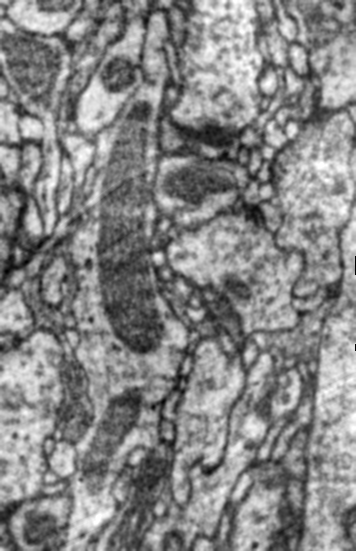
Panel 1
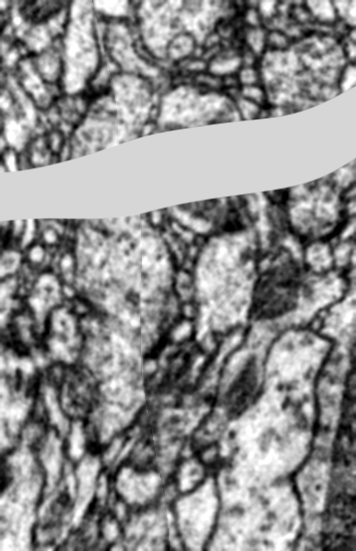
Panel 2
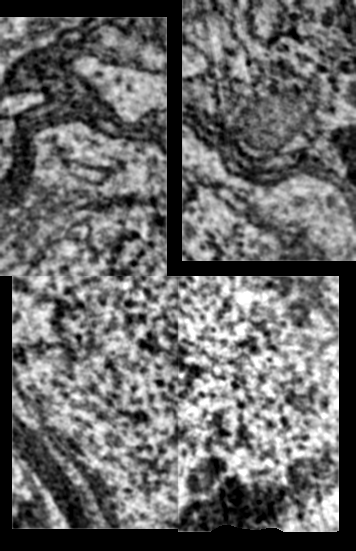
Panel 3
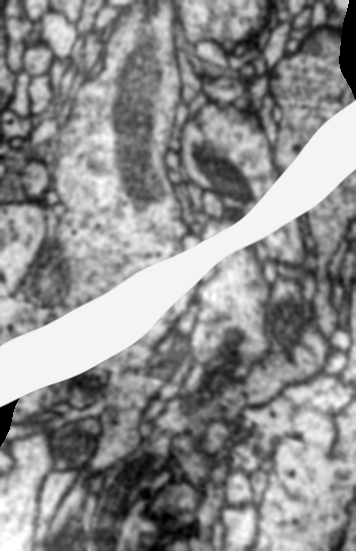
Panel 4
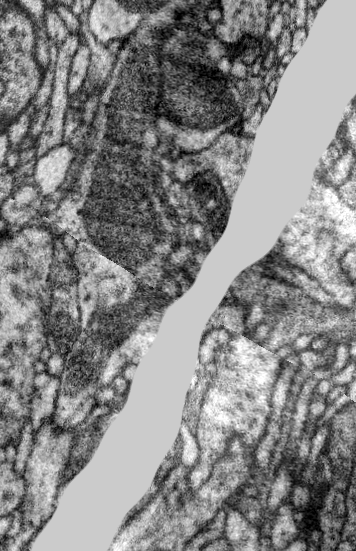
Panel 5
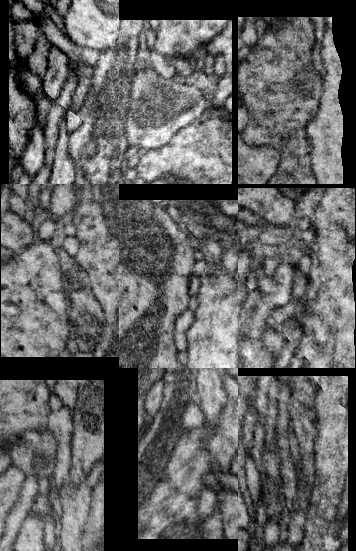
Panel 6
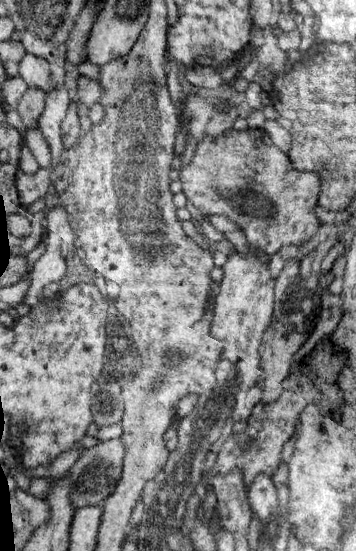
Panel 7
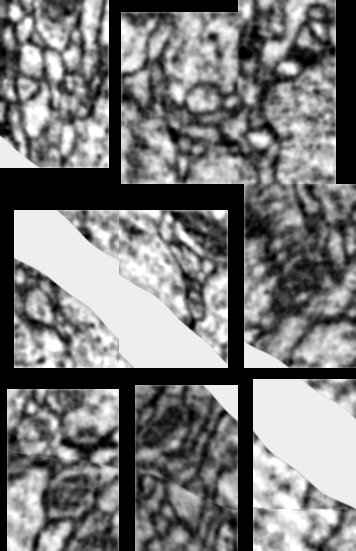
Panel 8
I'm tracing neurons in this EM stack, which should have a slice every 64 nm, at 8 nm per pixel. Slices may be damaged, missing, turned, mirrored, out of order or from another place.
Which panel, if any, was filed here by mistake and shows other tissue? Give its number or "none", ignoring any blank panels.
3

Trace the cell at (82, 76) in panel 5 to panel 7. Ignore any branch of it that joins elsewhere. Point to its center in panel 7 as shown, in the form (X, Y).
(71, 128)

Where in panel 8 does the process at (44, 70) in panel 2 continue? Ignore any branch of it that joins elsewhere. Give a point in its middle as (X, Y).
(71, 59)

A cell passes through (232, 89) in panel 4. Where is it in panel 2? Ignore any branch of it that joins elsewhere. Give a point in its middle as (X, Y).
(227, 64)

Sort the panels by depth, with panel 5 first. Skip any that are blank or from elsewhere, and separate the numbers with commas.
5, 6, 1, 7, 4, 8, 2

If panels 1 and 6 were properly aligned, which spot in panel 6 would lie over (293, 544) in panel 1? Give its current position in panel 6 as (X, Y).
(305, 499)

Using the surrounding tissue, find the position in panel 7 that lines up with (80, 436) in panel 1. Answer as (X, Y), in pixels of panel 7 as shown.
(125, 382)

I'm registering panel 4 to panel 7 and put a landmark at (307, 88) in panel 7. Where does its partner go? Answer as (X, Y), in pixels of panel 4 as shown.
(303, 69)

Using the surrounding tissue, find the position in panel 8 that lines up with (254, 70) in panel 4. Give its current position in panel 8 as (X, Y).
(238, 91)

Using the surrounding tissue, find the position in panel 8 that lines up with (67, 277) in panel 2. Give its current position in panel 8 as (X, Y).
(58, 301)

